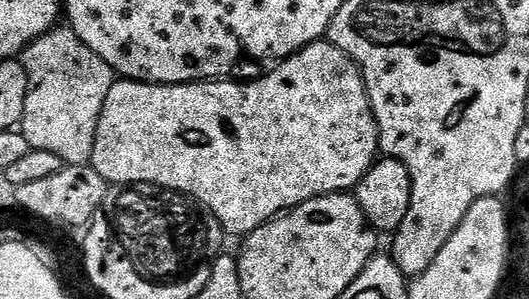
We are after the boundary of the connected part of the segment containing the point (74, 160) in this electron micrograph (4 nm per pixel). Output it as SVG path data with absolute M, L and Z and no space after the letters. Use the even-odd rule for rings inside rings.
M58 25L52 31L30 43L20 56L27 69L29 88L27 106L23 108L20 133L34 151L55 153L62 164L86 166L95 149L95 133L103 113L103 101L111 93L115 73L99 53L87 49L68 25Z

